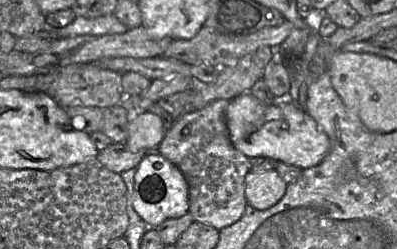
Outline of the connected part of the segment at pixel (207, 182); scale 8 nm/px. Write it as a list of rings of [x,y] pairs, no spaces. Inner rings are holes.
[[[218,99],[200,110],[177,118],[166,131],[156,151],[176,165],[184,175],[189,187],[189,213],[193,221],[210,225],[219,231],[240,220],[248,205],[245,198],[245,177],[250,171],[250,163],[249,158],[238,151],[230,139],[226,124],[229,103],[228,99]]]

